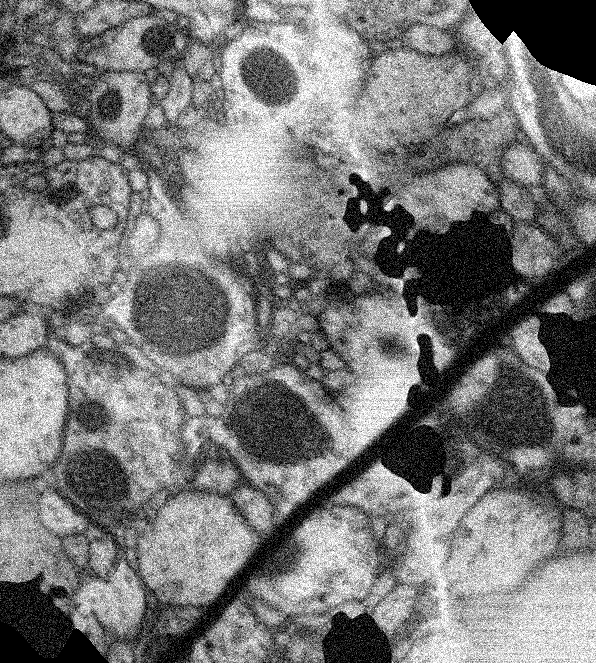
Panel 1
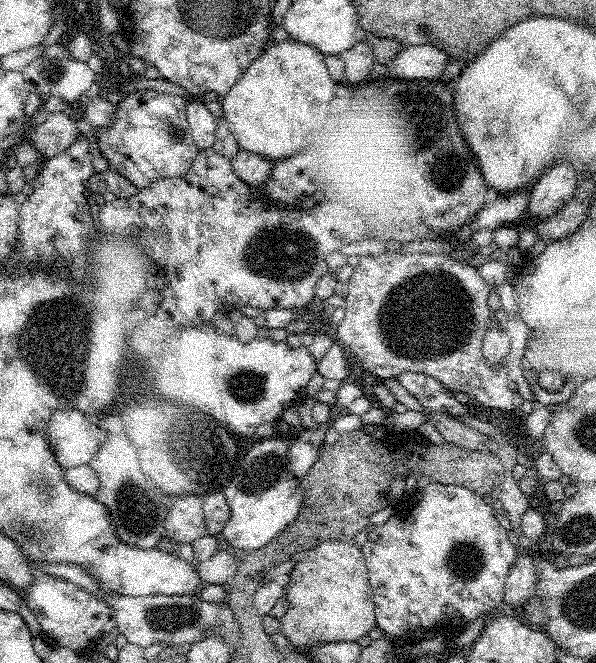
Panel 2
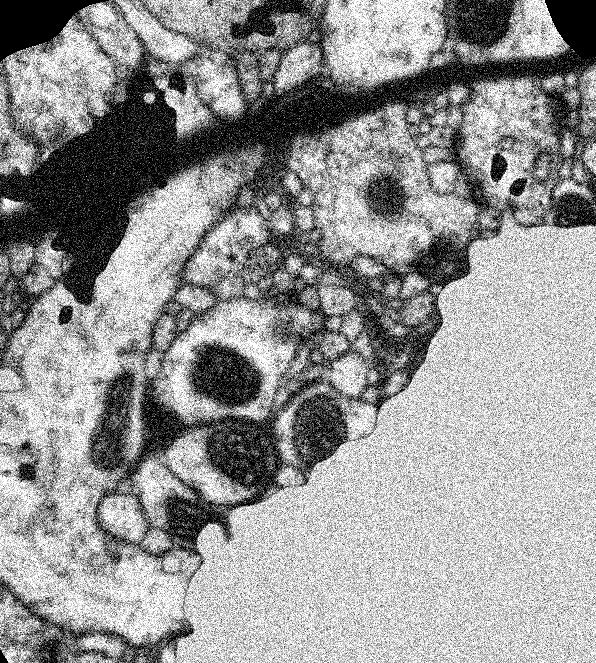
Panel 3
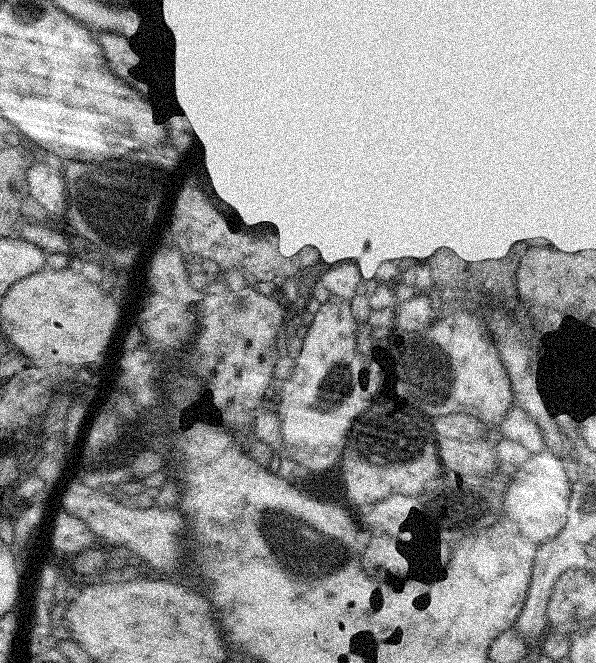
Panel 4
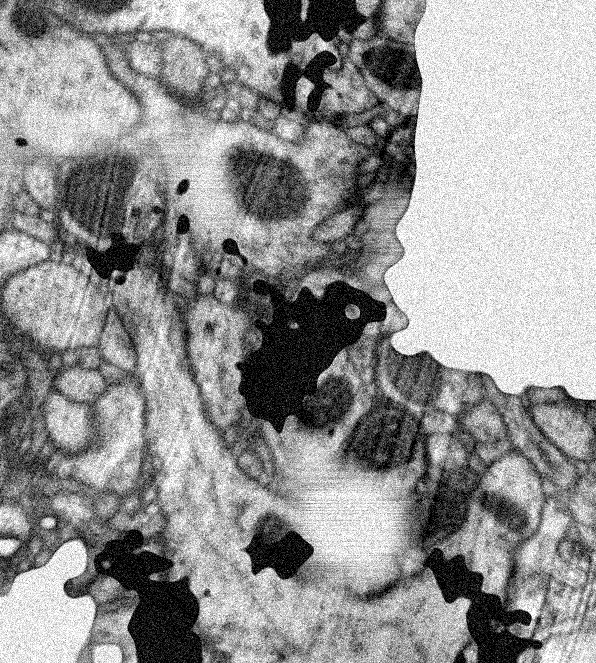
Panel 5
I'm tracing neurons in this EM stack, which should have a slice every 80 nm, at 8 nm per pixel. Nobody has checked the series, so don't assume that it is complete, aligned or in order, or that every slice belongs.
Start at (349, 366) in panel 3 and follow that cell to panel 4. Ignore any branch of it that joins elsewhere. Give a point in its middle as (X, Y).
(415, 315)

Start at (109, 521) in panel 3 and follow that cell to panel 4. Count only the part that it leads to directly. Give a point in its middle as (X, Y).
(390, 559)

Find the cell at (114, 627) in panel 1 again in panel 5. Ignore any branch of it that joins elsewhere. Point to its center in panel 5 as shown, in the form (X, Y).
(15, 251)

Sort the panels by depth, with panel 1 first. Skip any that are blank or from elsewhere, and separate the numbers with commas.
1, 2, 4, 5, 3

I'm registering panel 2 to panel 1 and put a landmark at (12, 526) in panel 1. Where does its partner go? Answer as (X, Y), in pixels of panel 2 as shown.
(448, 25)

